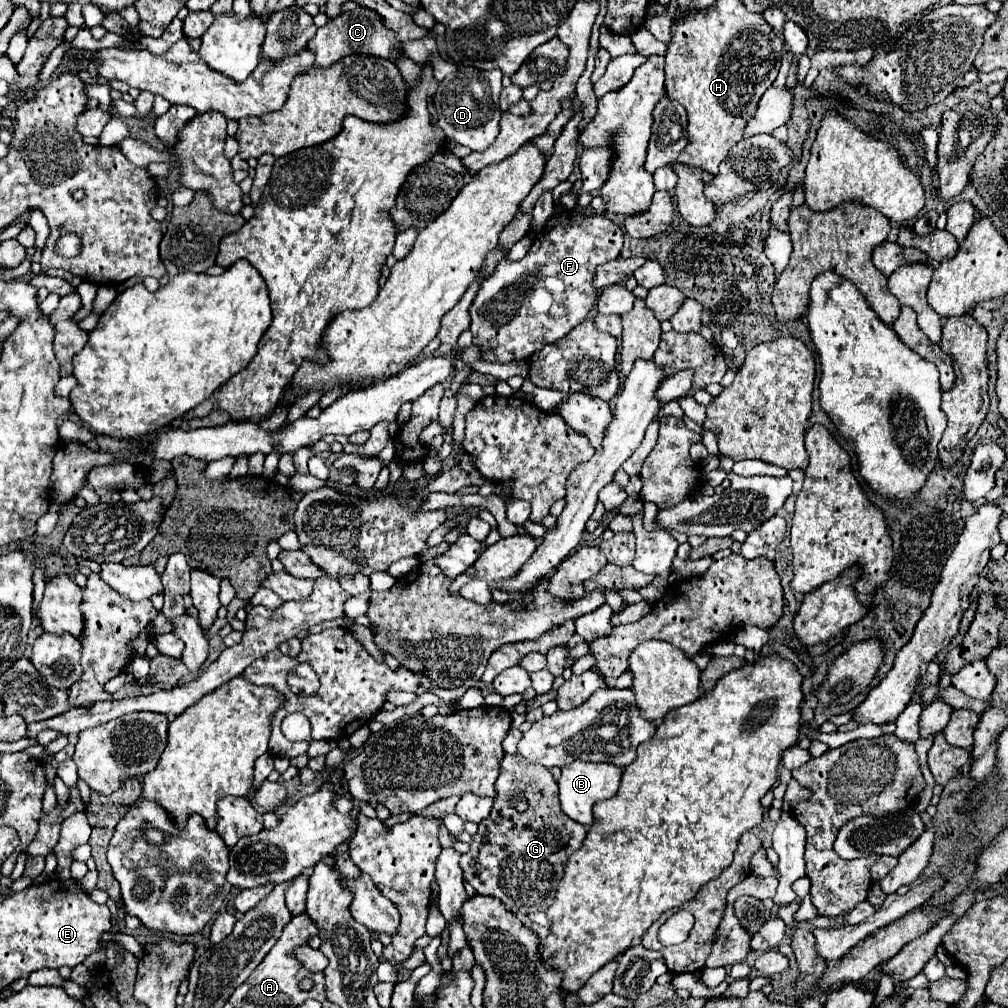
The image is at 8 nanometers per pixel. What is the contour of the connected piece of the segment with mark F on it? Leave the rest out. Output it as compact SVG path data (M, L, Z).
M577 209L557 211L537 233L525 259L517 263L509 263L509 261L501 263L501 267L497 267L497 271L489 279L485 279L485 283L477 291L477 297L469 307L469 315L471 315L469 331L473 333L473 343L481 347L481 359L491 363L521 361L521 359L529 359L545 345L563 339L595 307L597 303L597 289L593 287L595 271L599 265L617 259L621 247L623 247L623 229L617 223L613 223L609 217L605 215L587 217Z

